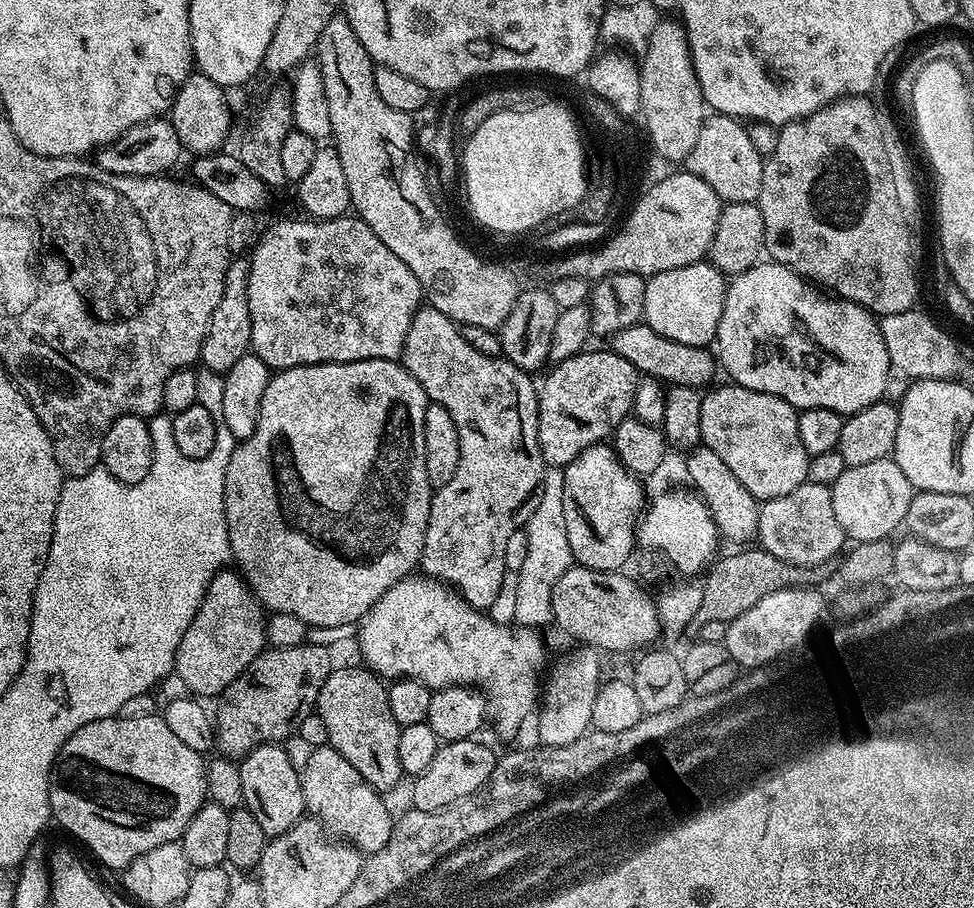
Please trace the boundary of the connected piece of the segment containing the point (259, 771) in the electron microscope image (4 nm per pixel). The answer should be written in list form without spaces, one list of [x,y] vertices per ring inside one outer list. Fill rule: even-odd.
[[[280,742],[259,744],[257,748],[250,749],[238,764],[243,805],[252,811],[254,818],[258,818],[258,826],[262,826],[265,837],[268,838],[290,830],[306,812],[301,773],[298,764],[288,757],[284,746]]]

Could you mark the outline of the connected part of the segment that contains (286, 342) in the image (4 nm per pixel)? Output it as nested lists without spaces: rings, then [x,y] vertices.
[[[345,214],[333,220],[299,219],[284,220],[274,225],[251,249],[252,261],[246,264],[252,323],[251,351],[272,370],[297,368],[307,364],[345,364],[355,360],[396,360],[403,353],[412,319],[422,307],[420,283],[414,274],[410,274],[410,266],[406,266],[406,262],[402,262],[402,258],[398,258],[398,254],[394,254],[394,250],[390,250],[390,246],[386,246],[386,242],[382,242],[382,238],[378,238],[378,234],[374,234],[374,230],[370,230],[370,226],[366,226],[366,222],[355,214]]]

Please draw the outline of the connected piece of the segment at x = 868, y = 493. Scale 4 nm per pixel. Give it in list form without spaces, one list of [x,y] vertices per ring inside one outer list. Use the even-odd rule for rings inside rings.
[[[892,458],[866,462],[866,466],[845,467],[842,478],[830,487],[838,526],[842,526],[845,537],[852,542],[888,540],[891,532],[903,525],[914,491],[912,483]]]

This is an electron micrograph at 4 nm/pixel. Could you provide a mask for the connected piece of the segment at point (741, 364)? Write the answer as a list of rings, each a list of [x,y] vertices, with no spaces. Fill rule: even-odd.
[[[757,262],[740,275],[733,275],[728,285],[714,344],[720,347],[718,360],[732,375],[731,383],[774,394],[798,410],[825,408],[845,418],[885,399],[890,365],[877,317],[861,304],[825,294],[786,266],[767,263]]]

